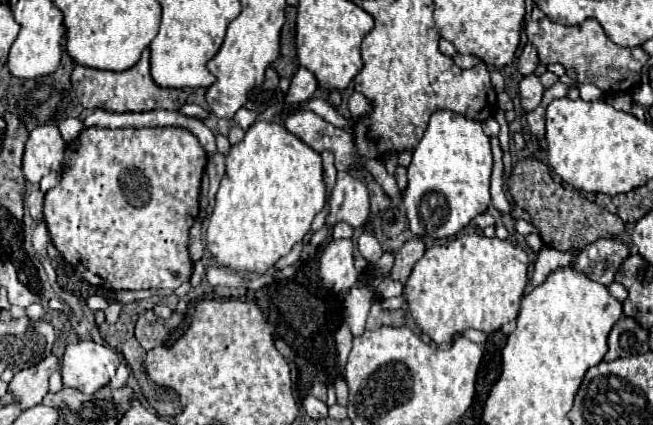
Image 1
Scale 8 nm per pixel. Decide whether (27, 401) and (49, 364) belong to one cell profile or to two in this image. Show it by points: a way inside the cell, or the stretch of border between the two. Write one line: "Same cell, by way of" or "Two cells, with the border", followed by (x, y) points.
Same cell, by way of (41, 373)

